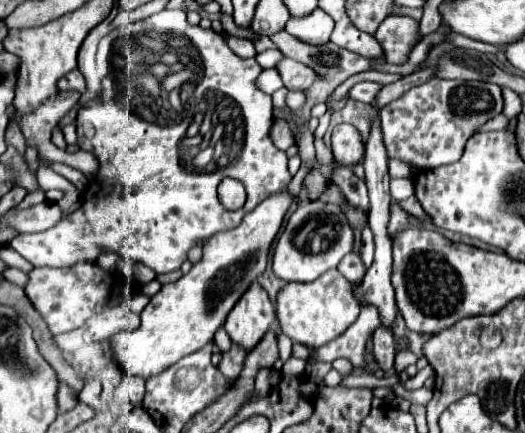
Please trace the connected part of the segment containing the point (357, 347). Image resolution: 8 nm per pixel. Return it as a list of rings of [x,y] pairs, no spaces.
[[[368,305],[366,309],[362,309],[360,319],[344,335],[334,339],[334,343],[326,343],[326,347],[320,347],[318,351],[314,351],[312,363],[320,363],[320,361],[332,363],[334,359],[344,357],[354,367],[362,369],[368,375],[374,375],[374,371],[368,367],[368,363],[364,359],[364,343],[370,337],[370,333],[378,327],[380,327],[378,311],[372,305]]]

